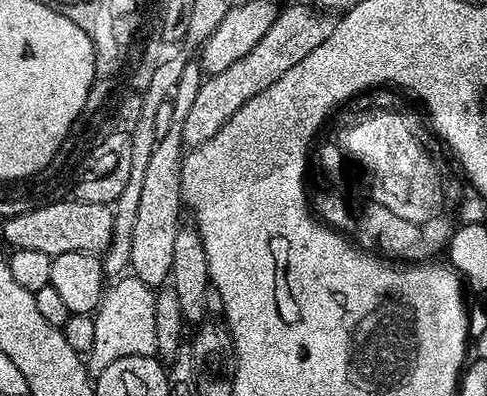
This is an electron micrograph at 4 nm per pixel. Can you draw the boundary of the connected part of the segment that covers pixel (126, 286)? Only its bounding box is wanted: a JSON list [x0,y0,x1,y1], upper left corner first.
[87,275,156,376]

